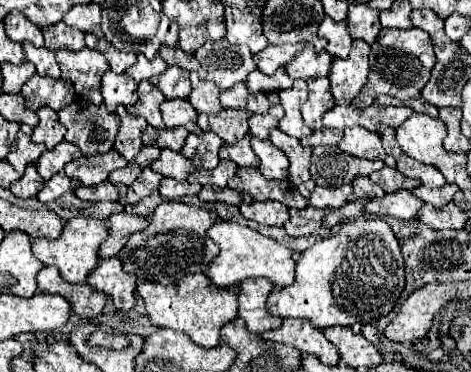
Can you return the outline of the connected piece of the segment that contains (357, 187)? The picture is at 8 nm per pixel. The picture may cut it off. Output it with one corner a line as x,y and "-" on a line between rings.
356,176
354,182
354,192
352,192
352,198
348,200
358,200
358,198
376,198
376,196
382,196
382,192
376,188
376,184
368,178
368,176

